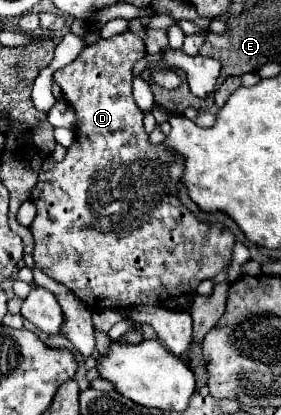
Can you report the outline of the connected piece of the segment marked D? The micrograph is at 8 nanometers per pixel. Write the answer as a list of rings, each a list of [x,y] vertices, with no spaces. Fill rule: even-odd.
[[[123,32],[111,38],[99,38],[97,42],[89,44],[79,58],[75,58],[69,66],[59,68],[53,74],[53,80],[61,86],[63,98],[65,102],[71,104],[71,108],[75,110],[79,124],[77,124],[77,140],[75,144],[67,150],[67,156],[63,162],[55,162],[53,158],[47,158],[43,162],[43,168],[39,170],[39,178],[31,190],[31,202],[37,206],[37,218],[31,226],[33,238],[35,238],[35,250],[33,250],[33,258],[35,258],[35,266],[45,272],[49,278],[53,278],[59,284],[65,284],[89,310],[105,310],[105,308],[131,308],[137,304],[163,304],[167,298],[173,296],[185,296],[185,294],[193,294],[197,284],[203,282],[205,278],[215,278],[229,262],[231,262],[231,250],[233,250],[233,234],[229,232],[227,226],[223,224],[201,224],[177,198],[177,190],[181,188],[181,172],[183,172],[183,160],[181,156],[175,156],[173,152],[167,152],[163,148],[163,144],[159,146],[149,146],[147,142],[147,134],[143,130],[143,112],[139,112],[139,108],[135,108],[135,100],[133,100],[133,92],[131,92],[131,70],[133,64],[137,60],[141,60],[145,56],[145,44],[139,40],[139,36],[135,36],[133,32]]]

